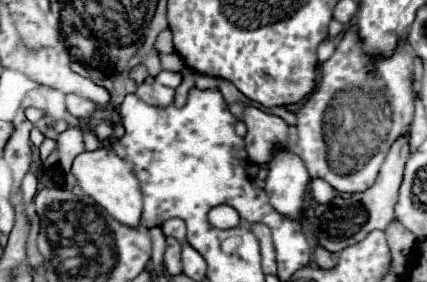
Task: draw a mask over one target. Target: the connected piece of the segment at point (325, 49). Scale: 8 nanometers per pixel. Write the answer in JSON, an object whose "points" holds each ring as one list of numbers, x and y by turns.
{"points":[[327,37,321,45,319,45,319,49,317,49,317,55,319,55,319,65,323,65,331,55,333,55,333,51,335,51,335,41,331,39,331,37]]}

